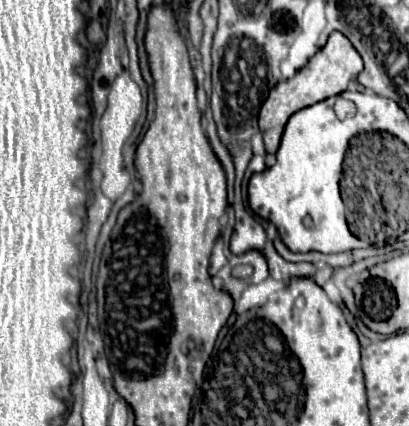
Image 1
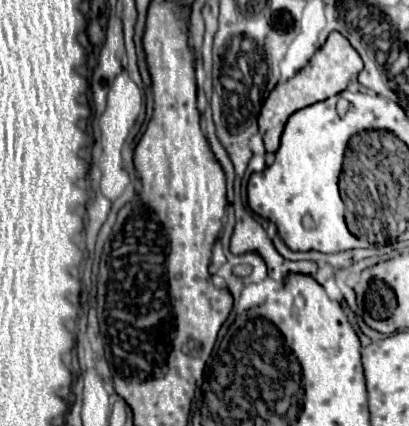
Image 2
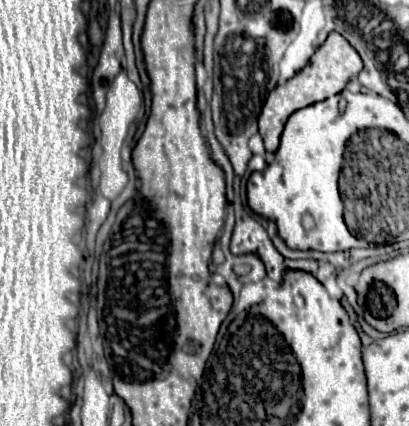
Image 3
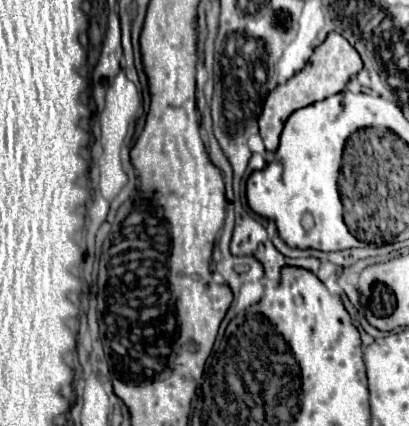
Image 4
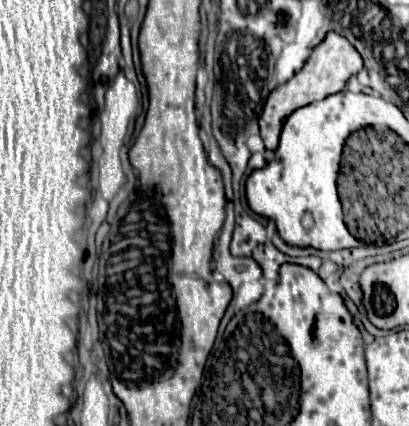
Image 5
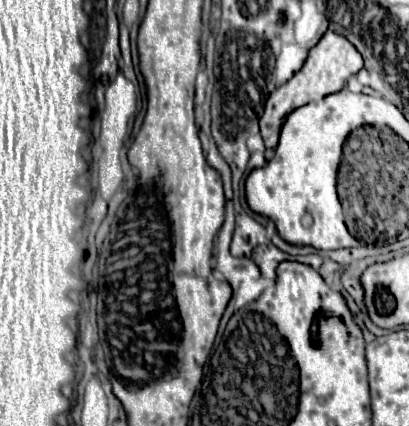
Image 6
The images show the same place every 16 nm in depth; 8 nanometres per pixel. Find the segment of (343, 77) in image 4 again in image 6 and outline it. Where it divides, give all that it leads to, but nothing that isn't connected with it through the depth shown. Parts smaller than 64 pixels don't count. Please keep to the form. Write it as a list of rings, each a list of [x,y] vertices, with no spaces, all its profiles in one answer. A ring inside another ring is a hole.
[[[326,32],[322,36],[322,40],[310,50],[310,54],[308,54],[302,70],[296,72],[286,84],[282,84],[280,88],[276,88],[270,94],[270,98],[266,102],[266,108],[264,108],[264,116],[260,118],[260,134],[264,138],[266,148],[276,148],[282,124],[284,124],[286,116],[292,110],[296,110],[298,106],[304,106],[308,102],[322,100],[324,96],[342,90],[344,84],[346,84],[346,80],[352,74],[358,74],[360,70],[362,70],[362,56],[354,48],[354,44],[350,44],[344,36],[340,36],[336,32]]]

